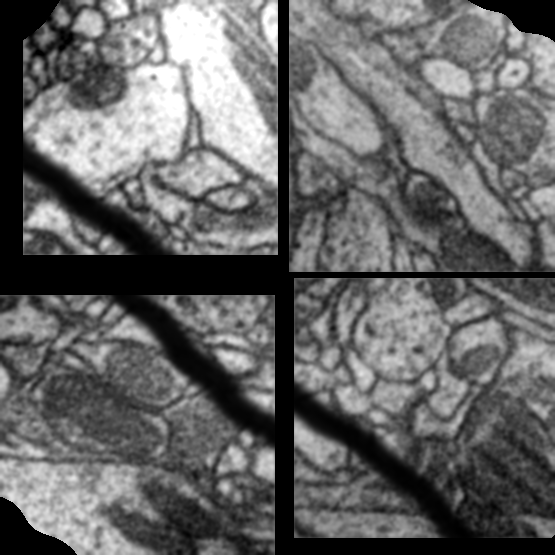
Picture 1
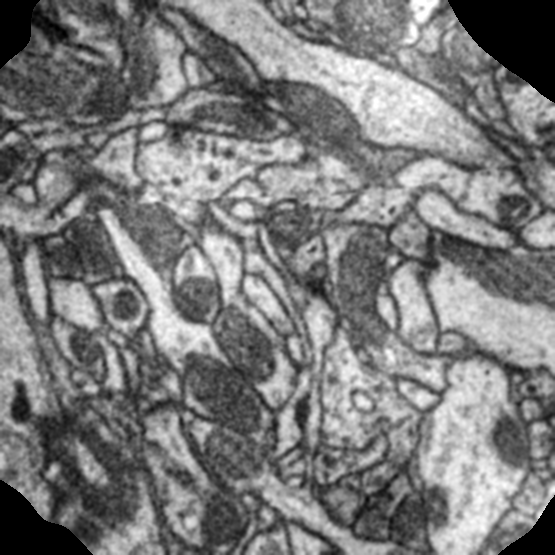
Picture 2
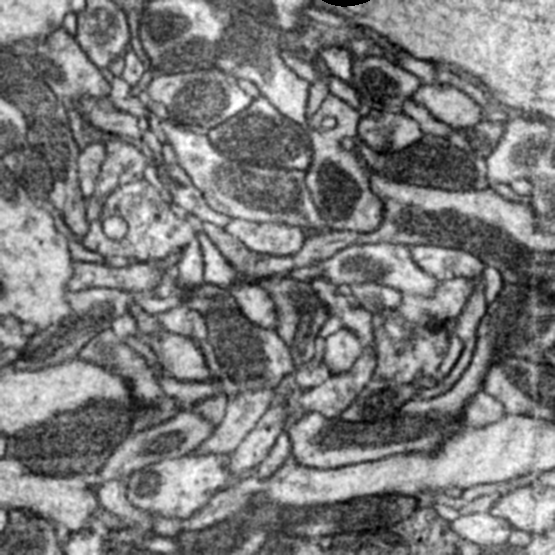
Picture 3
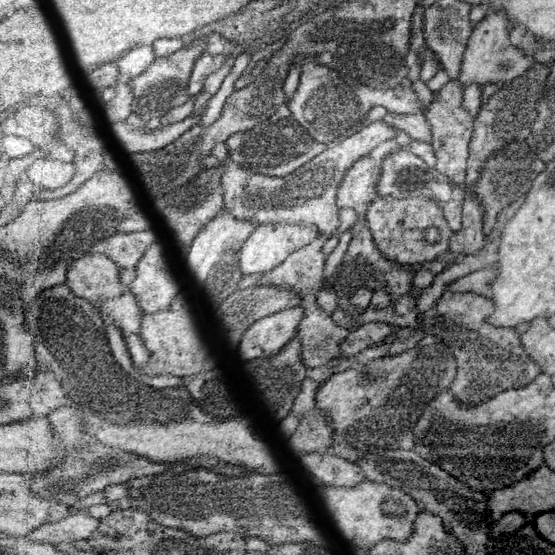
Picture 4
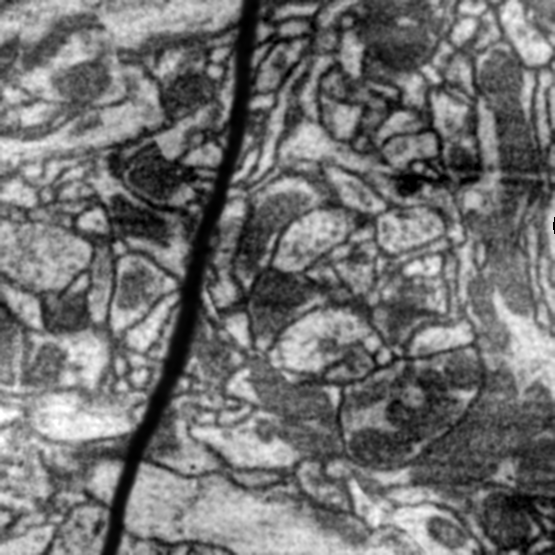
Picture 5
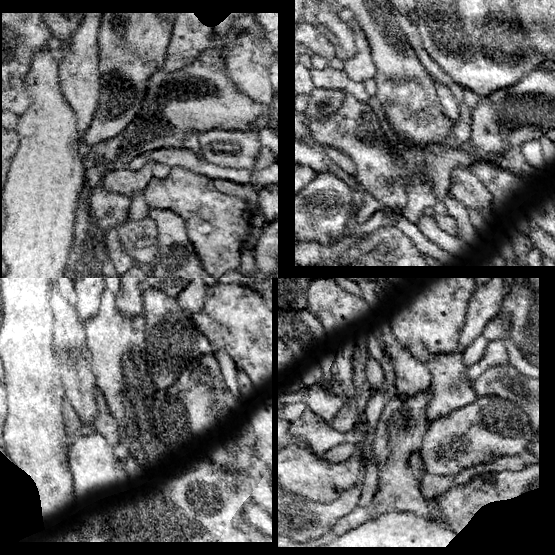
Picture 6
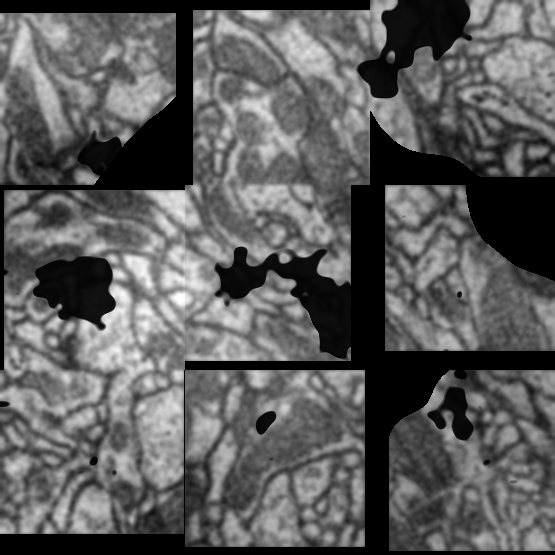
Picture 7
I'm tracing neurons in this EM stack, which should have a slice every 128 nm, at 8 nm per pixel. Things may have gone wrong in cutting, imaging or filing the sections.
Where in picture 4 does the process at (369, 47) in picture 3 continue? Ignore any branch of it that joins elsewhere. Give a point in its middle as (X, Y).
(165, 46)

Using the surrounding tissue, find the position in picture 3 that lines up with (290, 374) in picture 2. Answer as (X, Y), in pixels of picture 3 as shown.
(214, 201)

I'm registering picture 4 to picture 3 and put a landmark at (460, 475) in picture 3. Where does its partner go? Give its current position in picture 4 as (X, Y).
(108, 468)

